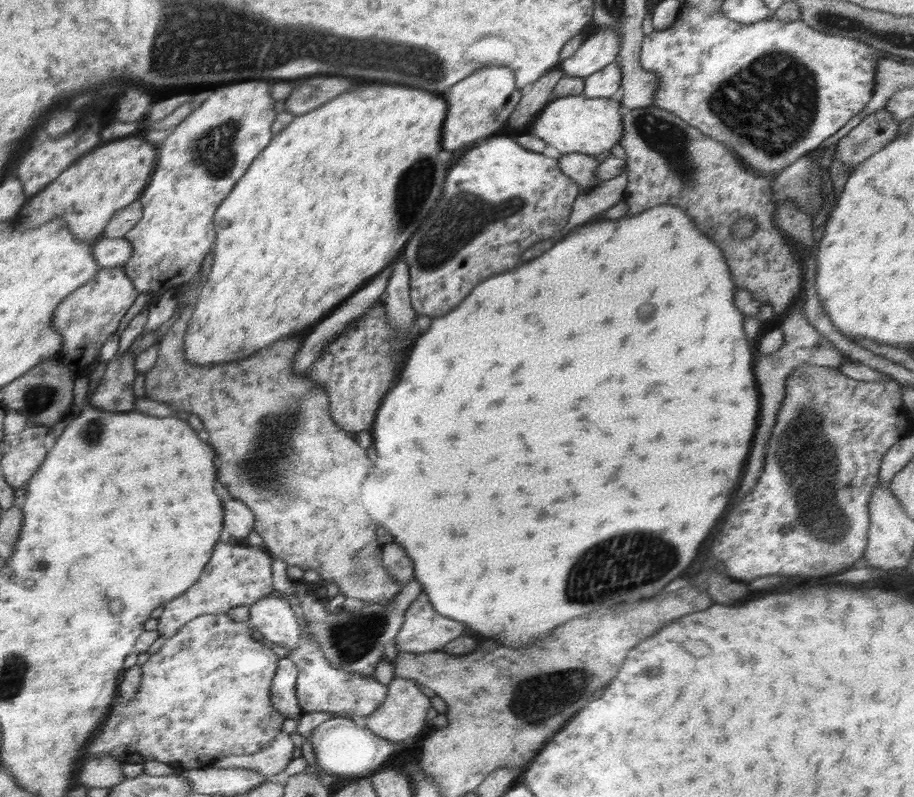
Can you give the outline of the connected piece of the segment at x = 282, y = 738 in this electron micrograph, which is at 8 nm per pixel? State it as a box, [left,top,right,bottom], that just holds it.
[208,731,295,780]

